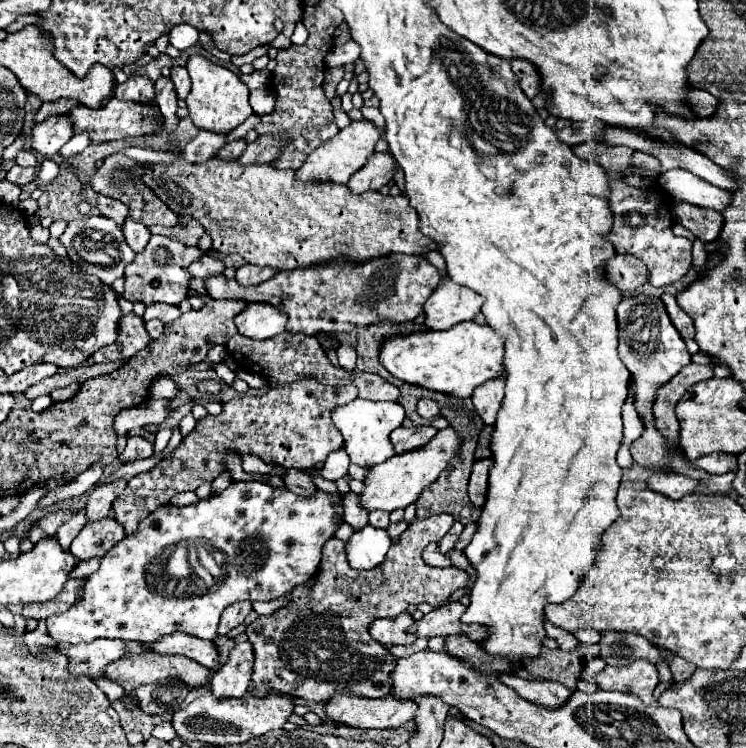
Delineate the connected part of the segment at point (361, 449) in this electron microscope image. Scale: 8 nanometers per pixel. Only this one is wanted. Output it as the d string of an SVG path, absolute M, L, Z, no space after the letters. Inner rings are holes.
M359 397L333 411L333 423L345 439L345 451L347 451L351 463L355 463L359 467L371 467L371 465L383 463L395 455L389 433L393 429L401 427L403 419L405 419L405 411L399 403L367 401L367 399L359 399Z

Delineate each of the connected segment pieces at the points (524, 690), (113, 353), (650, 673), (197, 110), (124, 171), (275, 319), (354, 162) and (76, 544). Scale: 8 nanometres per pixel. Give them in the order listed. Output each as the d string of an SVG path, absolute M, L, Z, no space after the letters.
M501 675L507 687L511 687L519 697L535 703L543 709L559 709L571 697L571 691L557 681L527 681L515 675Z
M123 315L121 317L121 327L119 327L119 337L115 345L107 345L93 353L95 363L109 363L109 361L121 361L133 357L137 351L141 351L145 345L149 345L149 337L145 331L145 323L137 315Z
M633 661L623 667L607 665L601 673L591 675L587 669L581 675L587 681L595 681L603 691L623 691L637 695L645 705L653 703L653 691L659 683L657 667L649 661Z
M193 55L189 59L187 71L191 75L191 93L185 101L187 101L191 121L197 129L227 135L233 129L237 129L247 117L253 115L253 109L249 105L249 89L245 83L239 81L239 77L235 73L227 71L221 65L207 61L201 55Z
M113 153L109 155L103 165L91 175L89 179L89 185L93 187L93 191L101 193L101 195L107 195L107 197L113 197L113 199L119 199L121 203L125 203L129 207L129 219L133 221L139 221L147 227L151 225L163 225L163 227L175 227L177 225L177 215L147 187L139 181L139 177L143 177L145 173L145 163L139 163L123 153Z
M247 305L237 317L235 325L239 335L249 339L271 339L279 333L283 333L283 325L287 323L287 317L279 313L279 309L271 309L271 305Z
M353 121L349 127L341 129L335 137L327 139L323 145L319 145L315 151L309 153L307 161L297 169L295 179L299 183L347 183L349 177L363 167L369 155L373 155L375 143L379 141L381 131L371 121Z
M107 517L107 521L99 521L97 525L85 525L83 531L75 537L75 541L71 545L71 553L79 561L103 557L123 537L125 537L123 527L115 519Z

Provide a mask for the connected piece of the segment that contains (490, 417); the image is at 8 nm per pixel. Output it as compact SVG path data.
M505 375L497 377L495 381L487 381L487 385L481 385L479 389L475 389L473 393L473 405L475 405L475 413L479 415L479 419L485 425L493 425L497 411L501 407L503 401L503 387L505 387Z

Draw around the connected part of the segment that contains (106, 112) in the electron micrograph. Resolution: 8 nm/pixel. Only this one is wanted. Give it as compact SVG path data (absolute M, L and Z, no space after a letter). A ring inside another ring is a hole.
M111 99L103 109L91 111L91 109L83 109L83 105L71 109L67 113L71 125L73 125L73 133L89 133L91 143L105 143L105 141L121 141L125 137L141 137L151 133L153 129L161 129L163 119L159 117L159 111L155 111L153 105L135 105L129 101L119 101L119 99Z

